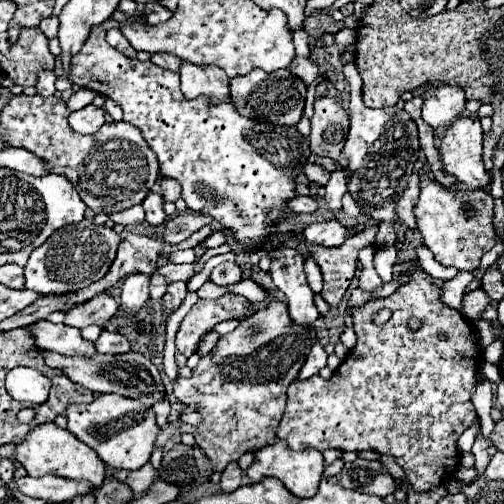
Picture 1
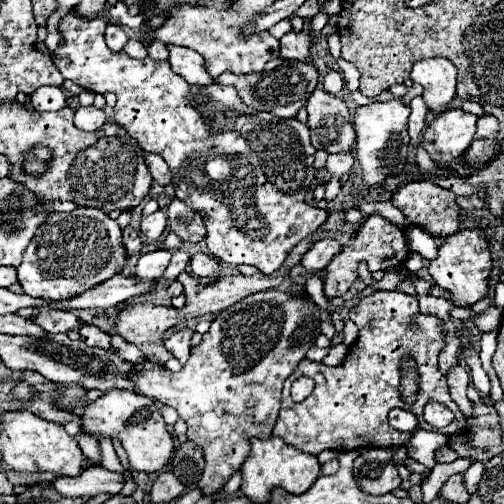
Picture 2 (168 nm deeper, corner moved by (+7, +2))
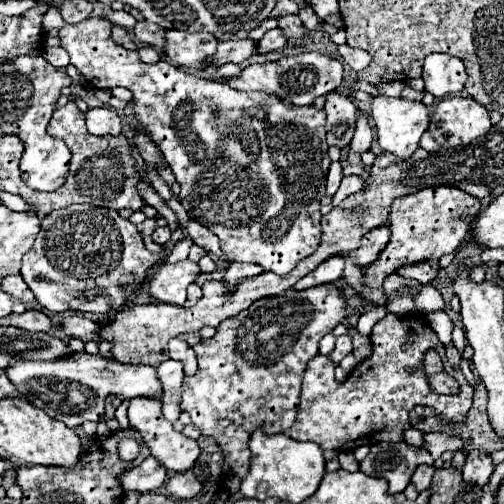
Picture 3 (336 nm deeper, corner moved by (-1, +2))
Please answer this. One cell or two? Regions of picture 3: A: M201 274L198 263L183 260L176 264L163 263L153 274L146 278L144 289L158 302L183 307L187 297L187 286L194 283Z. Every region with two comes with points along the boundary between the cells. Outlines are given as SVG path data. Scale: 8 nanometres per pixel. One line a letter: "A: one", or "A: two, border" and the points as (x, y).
A: one

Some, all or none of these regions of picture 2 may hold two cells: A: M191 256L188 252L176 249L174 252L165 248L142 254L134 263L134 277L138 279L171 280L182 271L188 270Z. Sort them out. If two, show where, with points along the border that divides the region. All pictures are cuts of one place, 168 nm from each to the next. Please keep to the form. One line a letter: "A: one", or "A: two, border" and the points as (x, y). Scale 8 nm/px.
A: two, border (173, 252), (166, 266), (160, 279)

